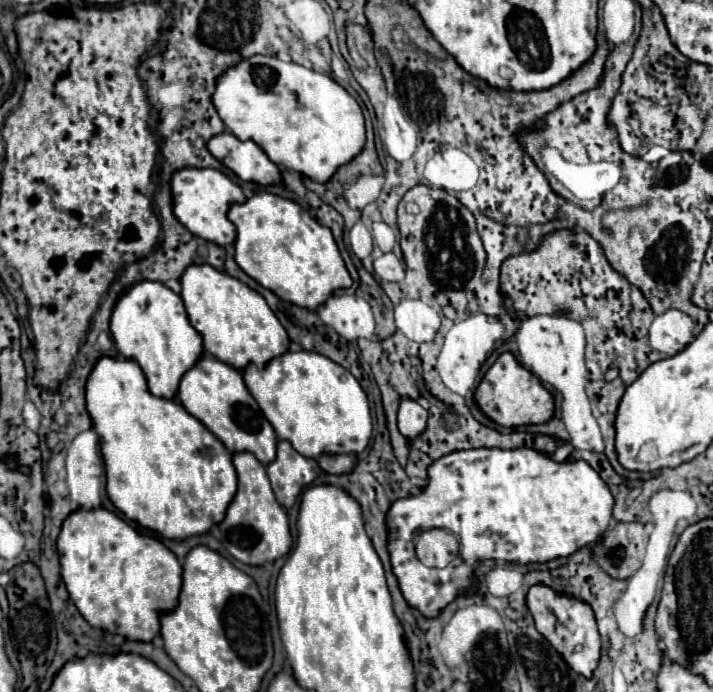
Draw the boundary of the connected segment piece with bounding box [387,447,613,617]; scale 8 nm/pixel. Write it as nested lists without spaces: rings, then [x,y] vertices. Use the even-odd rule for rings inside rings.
[[[469,449],[455,451],[443,455],[429,469],[429,483],[421,489],[419,495],[399,499],[391,505],[391,513],[387,515],[387,525],[391,525],[391,565],[399,579],[399,587],[403,597],[411,607],[417,607],[423,615],[435,617],[445,605],[449,605],[461,593],[473,593],[477,589],[477,581],[473,579],[473,565],[483,559],[493,561],[513,561],[513,563],[531,563],[531,561],[549,561],[555,557],[569,557],[575,551],[575,545],[593,545],[599,541],[609,525],[613,511],[613,495],[609,487],[603,483],[599,473],[583,459],[567,459],[555,461],[551,455],[545,455],[535,449]],[[443,527],[443,529],[459,529],[461,539],[461,559],[463,559],[463,575],[439,581],[437,569],[429,569],[421,565],[415,557],[415,539],[425,529]]]

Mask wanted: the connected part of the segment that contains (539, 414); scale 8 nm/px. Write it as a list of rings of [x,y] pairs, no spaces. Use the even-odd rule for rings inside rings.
[[[511,353],[499,355],[495,365],[485,373],[481,385],[477,387],[475,399],[481,407],[481,411],[503,427],[545,423],[553,417],[551,393],[541,385],[541,381],[531,371],[523,369],[523,365],[519,365],[519,361],[515,361],[515,355],[511,355]]]

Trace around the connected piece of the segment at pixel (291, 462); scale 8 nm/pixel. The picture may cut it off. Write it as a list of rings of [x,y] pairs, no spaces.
[[[279,441],[277,459],[267,465],[267,473],[279,505],[289,509],[297,501],[299,493],[315,481],[321,467],[315,459],[299,455],[289,441]]]

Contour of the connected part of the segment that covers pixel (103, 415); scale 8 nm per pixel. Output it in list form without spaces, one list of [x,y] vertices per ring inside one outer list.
[[[101,357],[97,361],[87,379],[87,411],[101,443],[101,455],[107,469],[107,495],[127,519],[175,541],[203,535],[223,521],[237,489],[237,473],[231,461],[233,455],[179,403],[151,395],[145,375],[135,361],[111,357]]]

